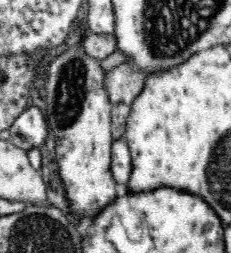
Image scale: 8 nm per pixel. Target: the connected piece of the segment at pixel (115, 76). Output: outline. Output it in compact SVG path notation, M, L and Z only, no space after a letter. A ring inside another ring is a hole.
M125 61L106 72L105 87L112 104L123 102L131 106L144 85L143 71L133 63Z

